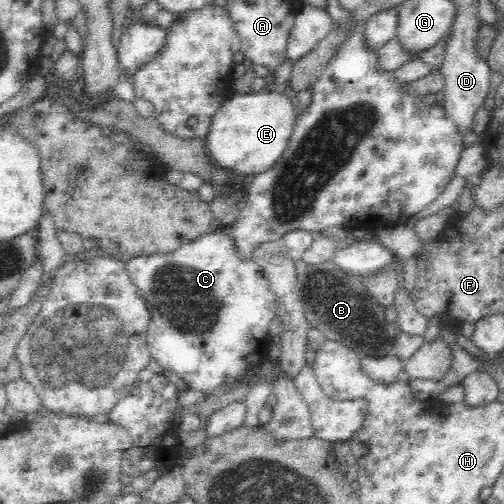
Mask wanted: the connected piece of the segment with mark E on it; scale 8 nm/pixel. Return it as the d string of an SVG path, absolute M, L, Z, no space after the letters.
M281 89L236 92L214 114L209 133L204 138L206 154L218 166L232 168L238 180L266 172L284 154L294 130L295 120L294 106Z

